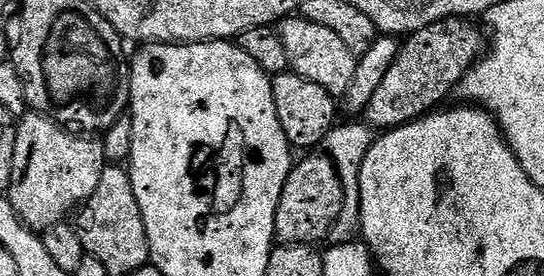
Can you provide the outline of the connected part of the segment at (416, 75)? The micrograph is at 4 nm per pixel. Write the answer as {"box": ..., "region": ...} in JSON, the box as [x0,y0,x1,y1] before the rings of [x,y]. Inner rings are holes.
{"box":[365,17,485,129],"region":[[[463,17],[442,19],[425,29],[413,31],[406,36],[402,40],[397,53],[397,61],[393,61],[393,66],[389,69],[389,73],[385,73],[385,77],[381,80],[381,85],[377,85],[373,98],[369,101],[365,112],[367,126],[372,129],[403,127],[407,123],[412,123],[414,119],[421,119],[424,115],[436,110],[442,104],[439,102],[446,95],[450,96],[454,92],[455,87],[465,77],[465,73],[469,73],[469,69],[473,64],[479,62],[484,54],[485,35],[482,35],[471,23],[474,22],[468,21]]]}

